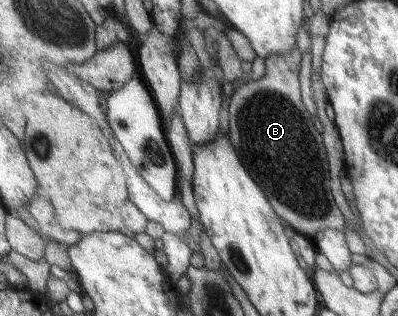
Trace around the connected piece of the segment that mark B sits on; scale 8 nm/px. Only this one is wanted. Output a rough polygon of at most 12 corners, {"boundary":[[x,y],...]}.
{"boundary":[[300,52],[228,100],[228,136],[272,210],[314,239],[344,231]]}

